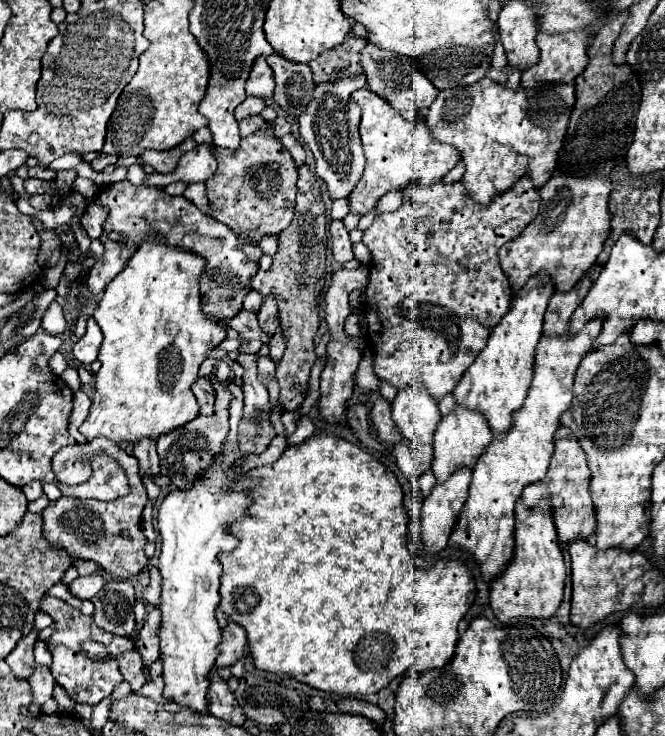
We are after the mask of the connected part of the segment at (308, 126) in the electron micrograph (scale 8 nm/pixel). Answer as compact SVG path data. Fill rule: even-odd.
M359 74L355 80L339 80L339 84L319 84L315 88L313 102L307 106L307 112L299 116L299 138L305 144L307 150L311 150L315 160L315 176L325 182L329 198L339 200L347 198L357 182L361 180L363 168L365 168L365 156L363 146L359 140L359 120L361 120L361 108L351 100L351 94L357 88L365 88L365 76ZM319 138L325 138L331 148L331 160L323 156Z

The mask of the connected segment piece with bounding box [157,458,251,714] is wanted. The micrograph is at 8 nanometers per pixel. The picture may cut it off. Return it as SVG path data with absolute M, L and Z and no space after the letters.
M219 458L215 460L215 464L213 464L209 470L205 470L203 478L197 480L193 488L169 492L169 494L165 496L165 500L161 502L159 512L157 512L157 530L159 530L159 534L161 534L161 554L159 554L157 570L159 570L161 578L163 578L163 582L161 582L159 606L157 606L157 608L161 610L161 626L159 626L159 640L161 640L161 650L159 650L159 652L161 652L161 656L159 656L159 658L161 658L161 662L163 662L163 682L165 682L163 698L167 698L167 700L171 700L171 702L175 702L175 704L179 704L179 706L187 706L187 708L191 708L193 712L199 712L199 714L205 714L205 712L207 712L207 692L209 692L209 684L211 684L211 668L215 666L215 658L219 656L219 648L217 648L217 646L219 646L219 642L221 642L221 638L223 638L223 630L221 630L217 618L215 618L215 610L217 610L217 604L219 604L219 578L221 578L221 564L219 564L219 558L217 558L217 556L223 554L223 552L231 552L231 550L235 548L237 540L227 532L227 524L231 524L231 520L243 518L243 516L245 516L245 508L251 504L251 498L249 498L247 494L231 492L231 488L229 488L229 476L233 474L235 466L231 466L231 468L227 468L227 470L219 470L217 462L219 462Z

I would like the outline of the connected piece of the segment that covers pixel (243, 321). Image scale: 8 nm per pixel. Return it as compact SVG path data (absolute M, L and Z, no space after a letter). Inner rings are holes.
M241 310L235 318L227 320L225 326L239 332L239 336L243 336L243 340L261 340L263 344L269 342L269 336L259 328L257 314L253 314L253 312Z

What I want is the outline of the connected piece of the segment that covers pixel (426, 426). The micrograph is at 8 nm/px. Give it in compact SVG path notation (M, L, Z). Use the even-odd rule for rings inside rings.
M409 386L397 392L391 404L391 418L397 430L413 444L431 444L441 414L423 386Z

